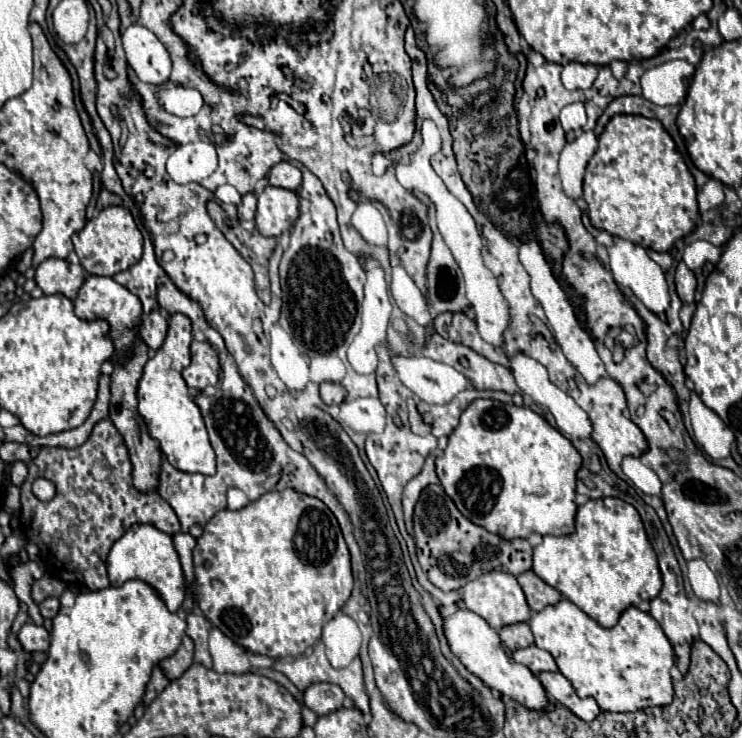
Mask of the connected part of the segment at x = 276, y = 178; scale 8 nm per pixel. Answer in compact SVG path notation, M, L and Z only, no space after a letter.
M281 161L269 171L269 183L275 187L297 191L301 187L301 171L295 165Z

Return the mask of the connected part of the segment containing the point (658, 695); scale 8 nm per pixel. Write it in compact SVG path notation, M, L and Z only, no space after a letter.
M569 599L533 613L529 627L535 645L553 655L559 671L571 681L577 695L593 697L601 711L637 711L651 705L669 705L673 687L669 669L675 663L673 647L661 625L645 611L629 607L611 629L599 627Z

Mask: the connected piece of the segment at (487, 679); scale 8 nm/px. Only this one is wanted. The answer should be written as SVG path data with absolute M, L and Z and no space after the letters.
M457 609L453 615L443 617L443 629L445 629L445 637L447 643L453 651L453 655L473 673L477 675L487 687L497 689L499 693L505 693L509 697L513 697L515 701L523 703L529 709L551 709L551 703L545 695L545 689L541 685L541 681L521 663L515 663L511 659L511 655L505 653L505 647L497 635L497 631L493 627L489 627L489 623L479 617L473 611L465 611L465 609Z

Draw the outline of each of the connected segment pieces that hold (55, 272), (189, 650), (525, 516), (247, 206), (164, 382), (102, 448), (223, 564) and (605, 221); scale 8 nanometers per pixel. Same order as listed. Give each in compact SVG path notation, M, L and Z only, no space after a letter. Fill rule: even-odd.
M45 259L35 269L35 281L45 295L61 293L69 299L75 299L81 283L83 283L81 265L69 263L65 259Z
M185 635L183 641L181 641L181 645L179 645L179 649L173 655L165 657L159 663L159 667L163 669L163 673L169 679L177 679L191 663L193 663L193 641L191 641L191 637Z
M475 399L463 413L461 413L461 421L459 425L453 429L453 433L449 435L449 445L443 451L441 457L437 457L435 461L437 465L437 475L439 481L445 489L445 493L453 499L453 503L457 505L457 509L471 519L475 525L485 527L487 531L503 537L503 539L517 539L517 537L529 537L531 533L539 533L539 535L567 535L573 531L573 521L575 521L575 473L581 467L581 455L579 451L573 447L573 443L569 439L565 439L557 429L553 429L539 413L527 409L527 407L517 407L517 405L507 405L495 399Z
M247 193L243 195L241 203L237 205L237 213L239 213L239 221L249 221L255 217L255 205L257 205L257 197L255 193Z
M171 315L167 339L161 349L145 363L143 377L139 381L139 415L149 425L151 437L159 443L169 463L187 473L215 473L215 453L207 437L207 429L199 407L189 397L189 389L181 377L181 371L191 363L189 345L193 341L191 319L187 315Z
M109 419L99 421L87 443L79 447L41 447L27 467L29 475L21 485L21 529L25 537L39 547L39 557L45 567L57 575L65 575L73 585L87 587L91 591L101 591L111 585L107 579L105 559L111 545L131 525L151 523L169 535L181 531L175 511L159 497L157 491L141 493L133 487L133 467L127 445ZM95 467L105 467L107 471L95 475ZM39 477L53 481L57 487L57 495L47 503L39 501L31 493L31 483Z
M293 489L265 493L239 511L219 511L197 539L193 569L197 605L203 615L247 651L273 659L297 657L313 647L321 637L323 625L341 611L353 591L349 549L335 515L323 501Z
M615 115L605 125L599 137L599 147L585 171L583 199L593 227L655 251L669 251L675 241L695 229L695 219L699 217L695 181L683 155L677 151L675 141L663 125L657 119L647 119L643 115Z

